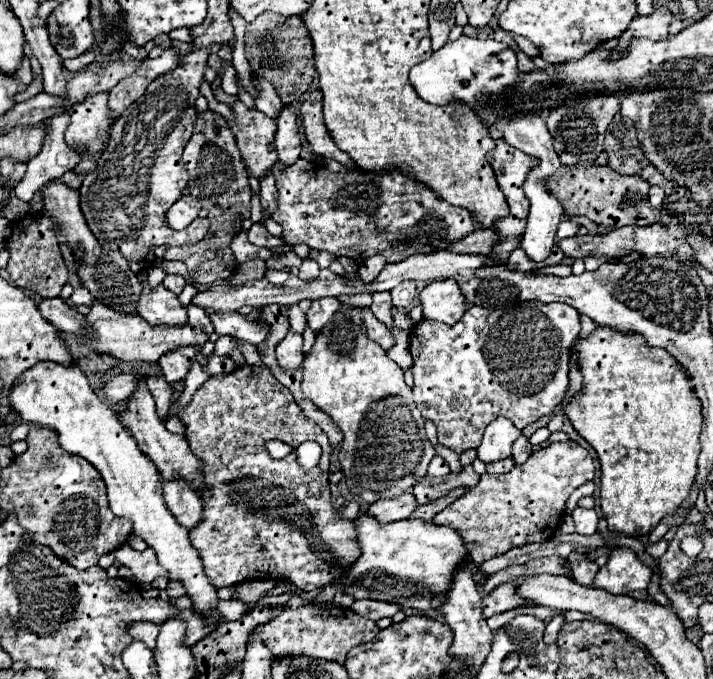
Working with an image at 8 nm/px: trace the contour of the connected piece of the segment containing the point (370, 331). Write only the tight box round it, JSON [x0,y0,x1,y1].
[358,306,394,350]

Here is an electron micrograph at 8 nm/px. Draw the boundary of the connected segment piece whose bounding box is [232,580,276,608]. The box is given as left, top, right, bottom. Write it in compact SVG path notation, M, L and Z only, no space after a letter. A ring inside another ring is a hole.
M252 580L252 582L242 582L242 584L238 584L236 594L234 594L232 598L238 598L238 600L246 602L246 604L252 608L254 602L256 602L260 596L264 596L266 590L270 590L270 588L274 588L274 586L276 586L274 580Z

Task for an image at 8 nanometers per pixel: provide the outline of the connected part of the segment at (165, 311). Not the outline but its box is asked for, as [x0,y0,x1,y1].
[138,278,188,326]

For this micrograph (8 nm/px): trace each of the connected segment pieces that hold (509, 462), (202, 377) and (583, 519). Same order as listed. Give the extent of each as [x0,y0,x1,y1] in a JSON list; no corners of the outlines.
[[486,458,514,474],[180,360,210,408],[572,508,598,536]]

